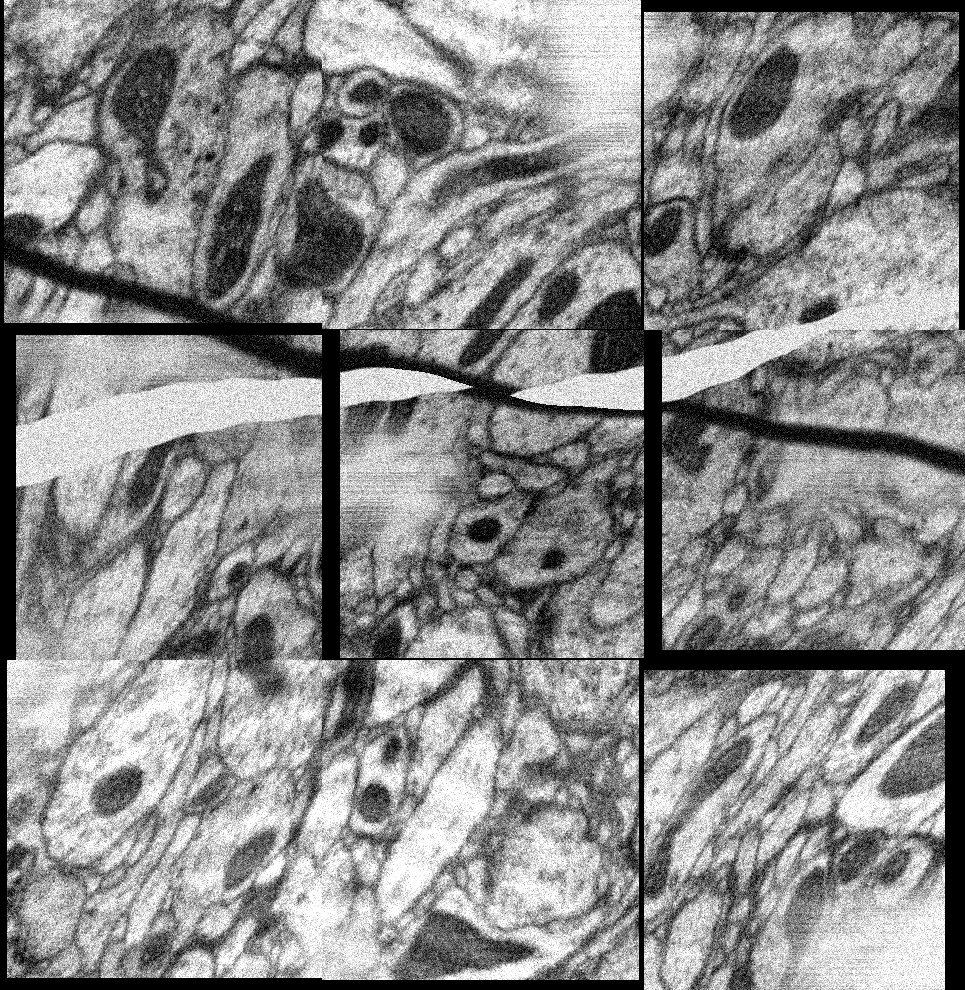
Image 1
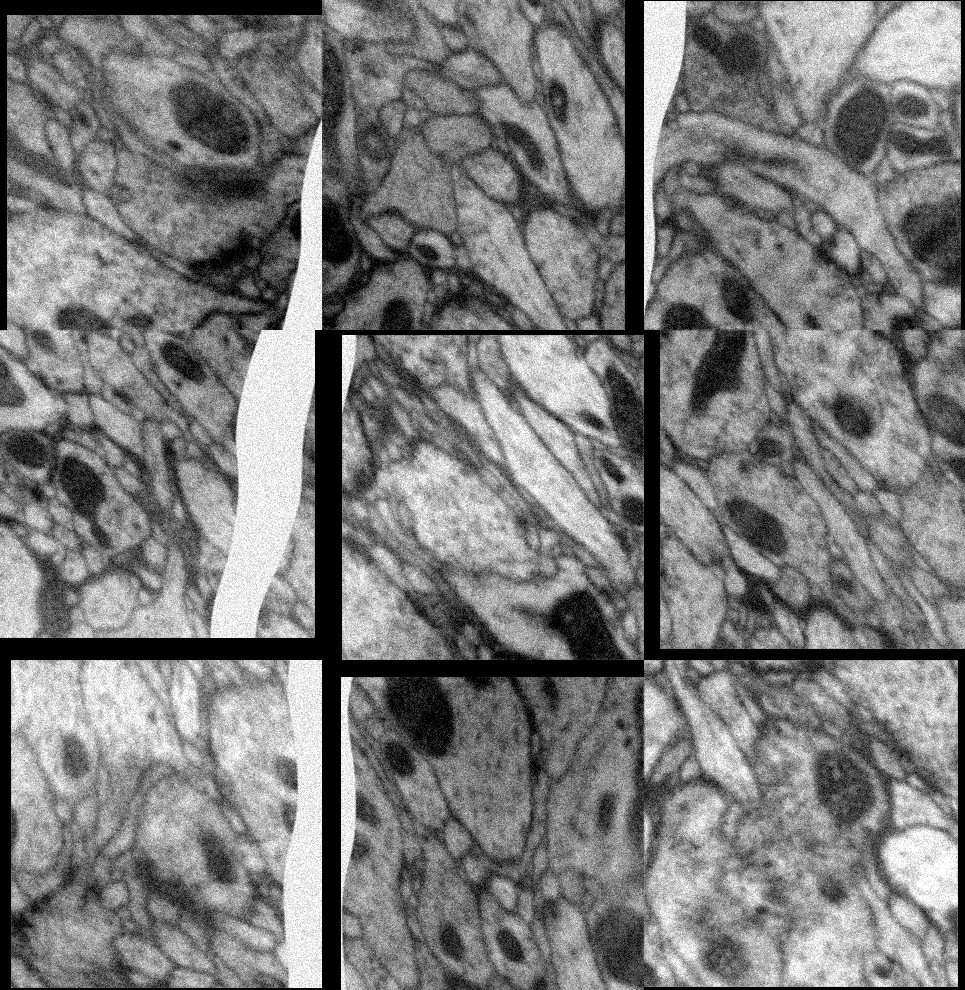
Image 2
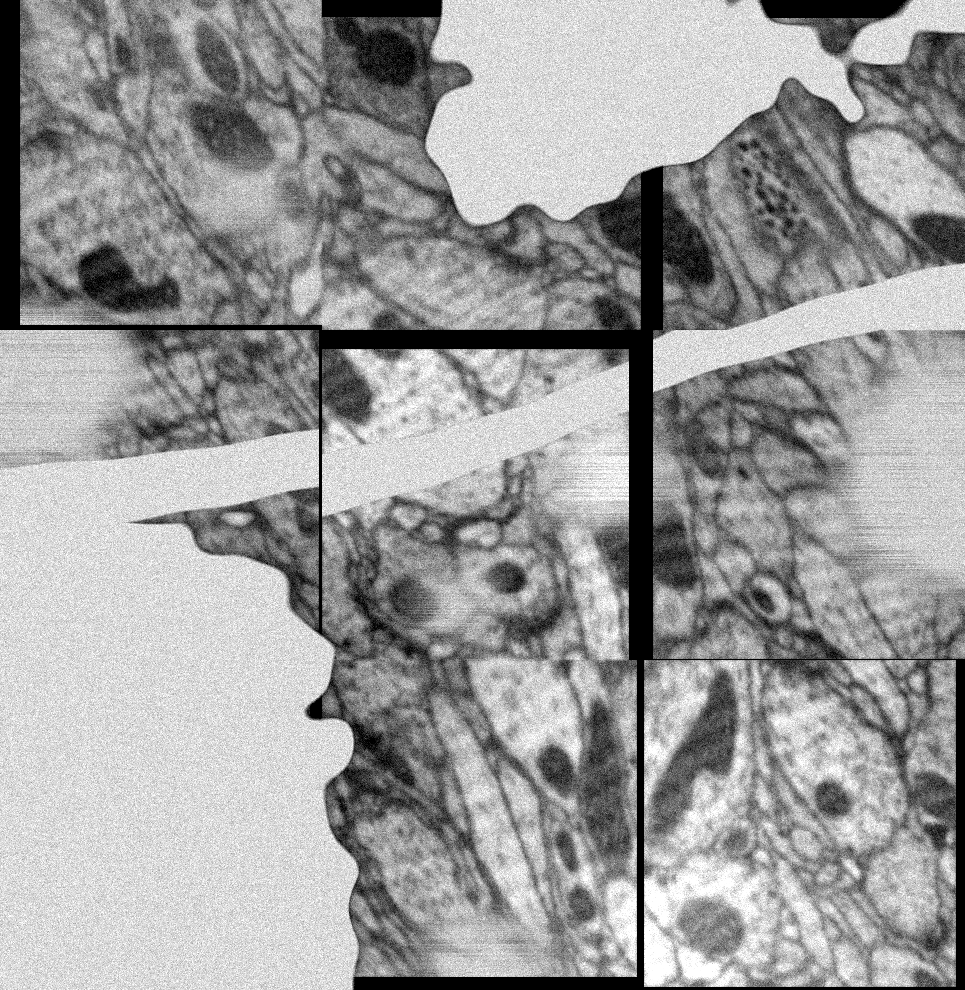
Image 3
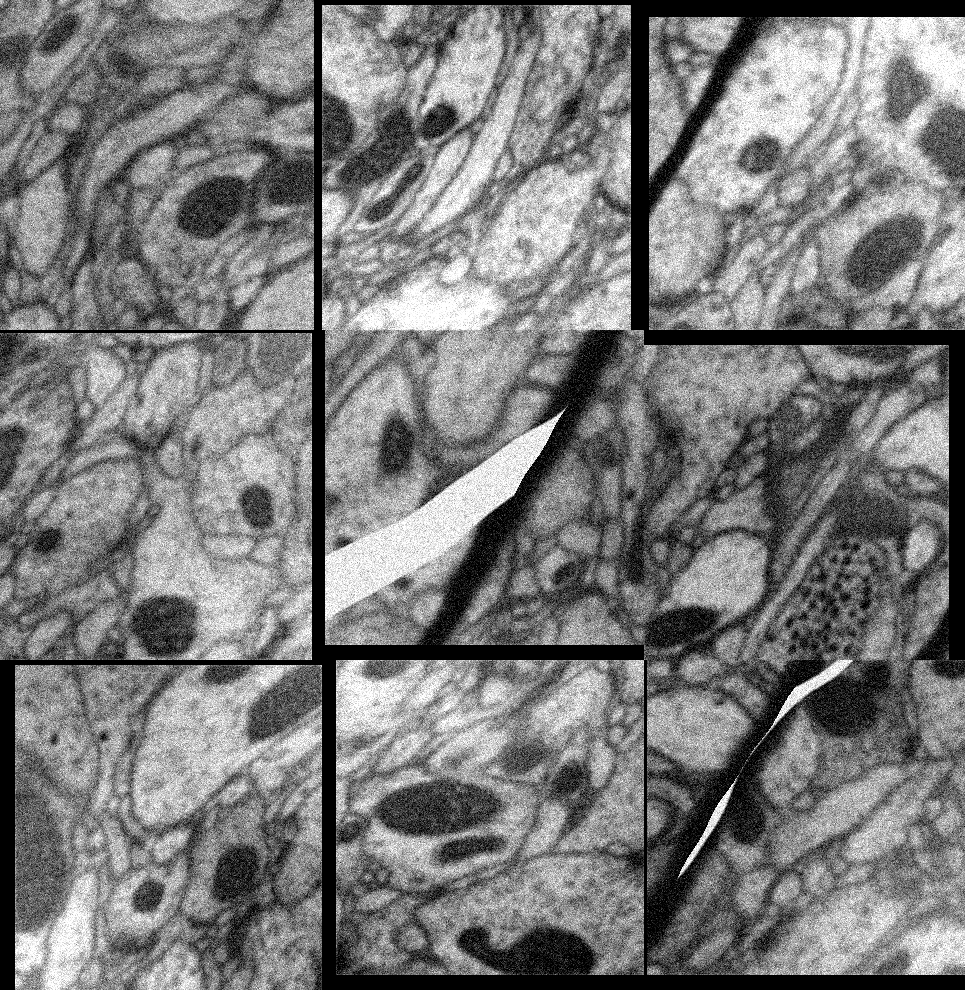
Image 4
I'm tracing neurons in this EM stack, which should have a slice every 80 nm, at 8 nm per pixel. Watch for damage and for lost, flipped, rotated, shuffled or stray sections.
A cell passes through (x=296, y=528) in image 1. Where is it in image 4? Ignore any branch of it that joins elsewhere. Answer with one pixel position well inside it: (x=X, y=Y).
(x=580, y=536)

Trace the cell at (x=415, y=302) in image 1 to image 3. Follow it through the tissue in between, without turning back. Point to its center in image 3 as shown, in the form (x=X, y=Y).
(x=527, y=244)

